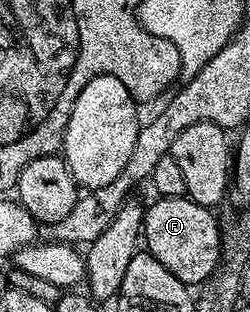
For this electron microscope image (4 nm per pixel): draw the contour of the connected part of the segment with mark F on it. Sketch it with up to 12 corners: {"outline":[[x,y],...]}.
{"outline":[[185,196],[144,212],[151,261],[185,284],[222,262],[211,209]]}

